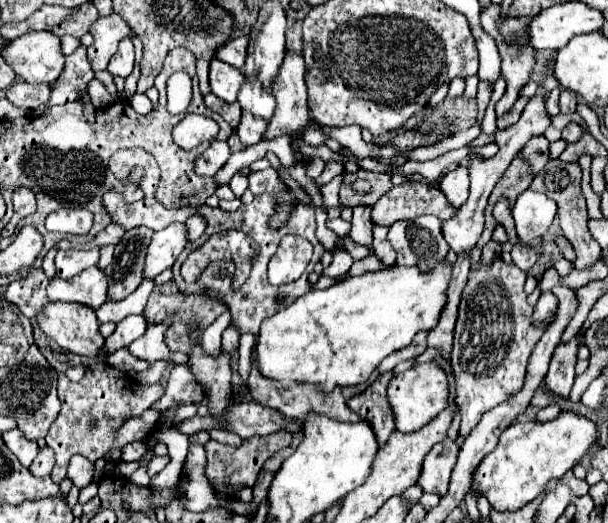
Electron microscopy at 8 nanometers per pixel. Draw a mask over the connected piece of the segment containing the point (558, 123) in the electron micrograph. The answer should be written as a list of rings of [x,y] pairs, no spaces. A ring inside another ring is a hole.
[[[575,112],[574,114],[558,114],[550,118],[551,125],[559,130],[563,130],[570,122],[576,122],[582,129],[588,130],[588,126],[581,116]]]

